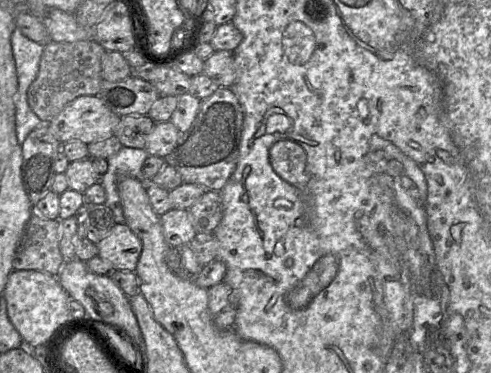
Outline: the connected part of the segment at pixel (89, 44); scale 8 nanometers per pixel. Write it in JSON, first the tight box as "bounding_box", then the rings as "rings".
{"bounding_box":[27,39,105,123],"rings":[[[95,39],[50,41],[45,45],[39,72],[27,91],[28,104],[43,123],[49,123],[77,97],[99,94],[103,82],[101,61],[105,52],[105,48]]]}

